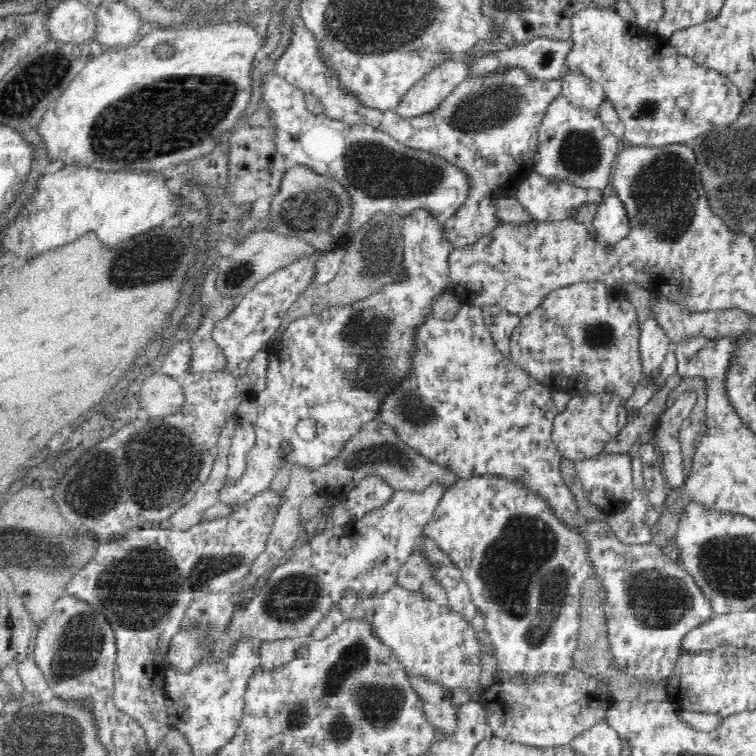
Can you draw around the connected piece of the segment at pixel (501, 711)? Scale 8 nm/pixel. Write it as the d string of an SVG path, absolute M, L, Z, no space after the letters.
M572 670L566 672L564 676L551 678L551 676L540 676L534 684L514 684L509 682L499 673L493 686L486 690L480 703L484 703L490 709L490 727L494 731L495 737L536 746L536 748L554 748L569 745L574 738L581 736L582 732L594 727L598 722L604 721L603 710L611 702L606 691L602 690L600 680L594 679L584 672Z

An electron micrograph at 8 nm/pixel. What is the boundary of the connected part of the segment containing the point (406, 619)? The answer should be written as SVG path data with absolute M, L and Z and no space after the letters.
M396 584L386 592L360 596L352 620L366 625L372 636L390 648L394 658L407 671L424 673L451 689L467 688L472 692L478 686L481 662L475 631L471 625L464 623L458 612L450 611L448 606L438 606Z

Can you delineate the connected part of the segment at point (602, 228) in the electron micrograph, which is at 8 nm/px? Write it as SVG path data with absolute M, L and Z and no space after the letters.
M616 196L604 197L596 206L595 214L589 226L593 239L600 244L614 244L622 240L627 233L626 211Z

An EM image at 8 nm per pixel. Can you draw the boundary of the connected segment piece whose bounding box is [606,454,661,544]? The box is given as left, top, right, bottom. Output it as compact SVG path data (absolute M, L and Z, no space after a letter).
M639 455L634 456L631 462L631 473L634 477L635 493L633 494L630 506L620 514L612 515L606 518L606 521L612 525L616 535L624 543L648 544L657 542L654 538L659 539L661 533L655 525L648 525L646 522L648 510L651 502L644 489L645 482L641 473L641 460Z

